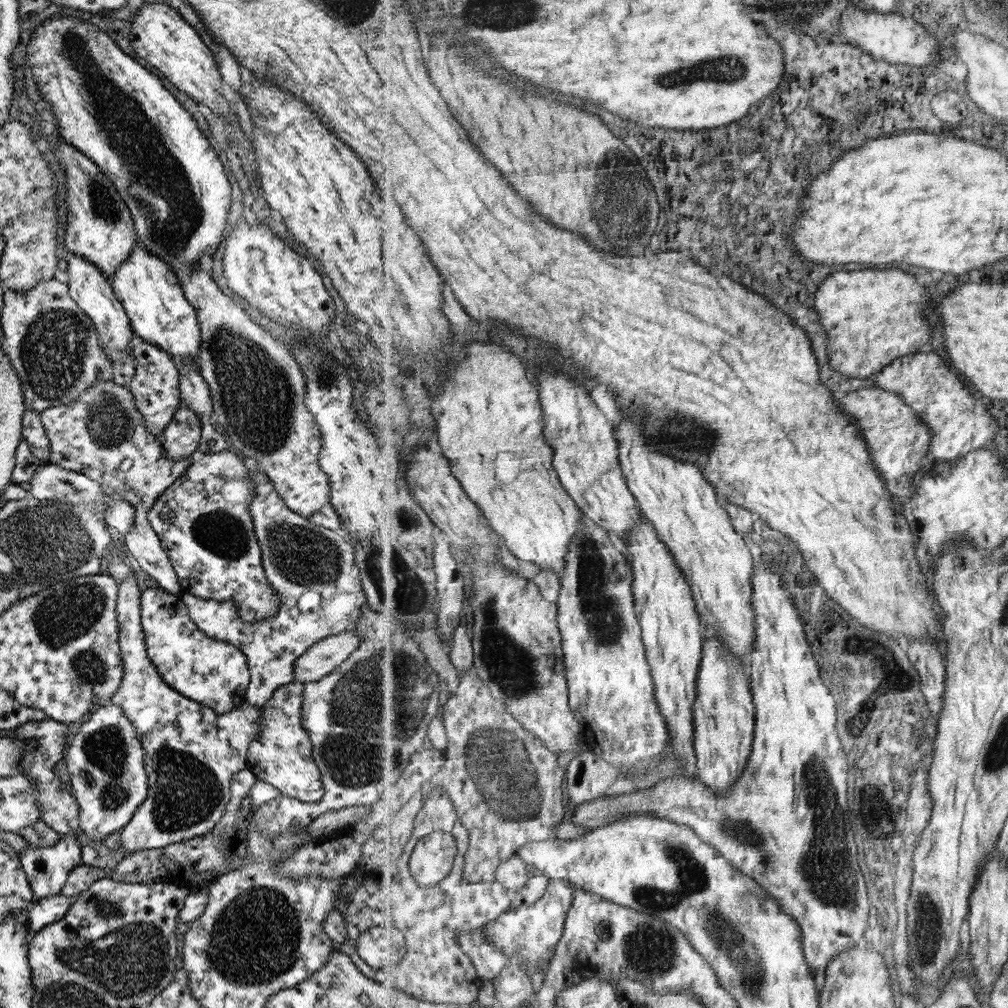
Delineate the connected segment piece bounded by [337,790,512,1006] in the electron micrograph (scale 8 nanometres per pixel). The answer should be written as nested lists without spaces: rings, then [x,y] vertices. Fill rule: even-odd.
[[[435,790],[427,799],[422,813],[418,814],[414,822],[414,833],[406,844],[397,868],[386,867],[372,873],[362,875],[362,883],[349,897],[349,907],[343,915],[343,924],[347,938],[337,945],[337,949],[346,954],[352,963],[367,978],[385,986],[397,986],[401,991],[414,995],[423,1001],[457,1006],[475,1004],[481,990],[481,978],[471,957],[462,949],[456,936],[466,930],[481,928],[487,923],[497,920],[511,906],[512,895],[499,882],[469,882],[464,877],[465,855],[470,849],[470,831],[453,803],[453,799],[446,790]],[[433,831],[445,831],[454,834],[458,842],[458,853],[455,864],[449,876],[439,884],[422,887],[414,880],[410,871],[410,858],[416,844],[424,836]]]

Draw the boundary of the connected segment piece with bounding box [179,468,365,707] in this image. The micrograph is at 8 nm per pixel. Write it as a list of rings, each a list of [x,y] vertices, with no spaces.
[[[255,468],[248,474],[254,482],[255,494],[248,506],[249,516],[253,524],[253,533],[261,552],[261,568],[267,579],[267,585],[278,596],[278,609],[269,619],[257,619],[246,623],[238,613],[238,606],[233,602],[203,600],[193,594],[180,593],[191,622],[206,637],[231,644],[246,659],[250,674],[244,697],[254,707],[261,707],[271,698],[273,691],[294,680],[292,676],[293,661],[301,657],[315,642],[339,634],[352,628],[359,616],[360,608],[365,606],[365,597],[361,589],[358,568],[354,561],[354,548],[347,544],[331,530],[319,528],[309,520],[287,509],[279,495],[273,490],[269,479]]]

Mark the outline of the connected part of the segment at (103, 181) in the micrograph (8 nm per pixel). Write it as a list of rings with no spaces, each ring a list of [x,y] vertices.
[[[57,134],[53,138],[56,141],[59,168],[67,182],[64,198],[67,205],[64,249],[94,264],[106,280],[112,282],[117,267],[127,260],[137,241],[129,211],[111,181],[99,171],[99,167]]]

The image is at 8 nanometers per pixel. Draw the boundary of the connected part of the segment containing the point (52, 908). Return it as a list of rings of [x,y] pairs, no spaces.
[[[59,894],[34,901],[31,906],[24,911],[28,934],[31,936],[31,934],[38,931],[42,926],[61,918],[63,914],[65,914],[65,911],[71,906],[73,900],[74,898]]]

